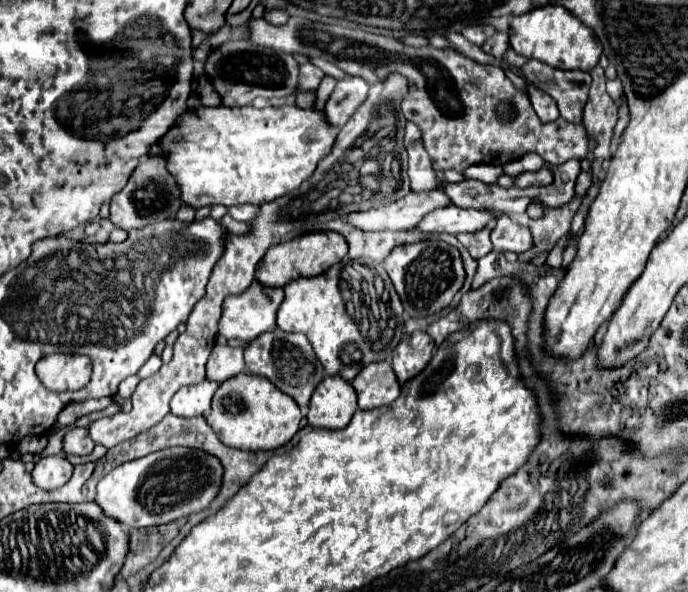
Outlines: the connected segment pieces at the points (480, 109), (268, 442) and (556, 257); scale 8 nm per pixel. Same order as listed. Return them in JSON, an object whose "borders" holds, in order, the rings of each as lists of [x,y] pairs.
{"borders":[[[[290,17],[282,27],[268,27],[270,31],[250,31],[250,41],[290,55],[302,53],[306,57],[324,57],[346,75],[362,77],[368,85],[384,81],[390,73],[404,75],[408,79],[408,91],[402,99],[402,113],[420,127],[424,149],[436,171],[454,169],[462,173],[476,163],[506,165],[526,153],[538,153],[552,165],[566,163],[568,159],[590,159],[584,127],[562,117],[546,125],[540,123],[530,99],[526,99],[526,91],[516,89],[496,65],[476,63],[452,49],[406,47],[396,37],[312,23],[300,17]]],[[[248,371],[220,383],[212,397],[212,411],[206,417],[208,425],[224,445],[244,451],[278,449],[286,445],[300,429],[300,419],[302,413],[292,397],[280,393],[280,389],[276,389],[266,377],[252,375]]],[[[568,235],[556,243],[556,247],[548,253],[544,265],[548,265],[548,267],[560,267],[562,265],[562,253],[564,253],[566,245],[568,245]]]]}

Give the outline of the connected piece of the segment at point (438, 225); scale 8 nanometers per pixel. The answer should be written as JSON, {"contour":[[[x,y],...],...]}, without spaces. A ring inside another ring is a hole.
{"contour":[[[450,203],[448,207],[440,207],[424,215],[424,219],[416,225],[416,229],[424,233],[436,231],[436,233],[458,235],[458,233],[470,233],[470,231],[482,229],[490,221],[490,217],[492,215],[488,211],[460,209]]]}

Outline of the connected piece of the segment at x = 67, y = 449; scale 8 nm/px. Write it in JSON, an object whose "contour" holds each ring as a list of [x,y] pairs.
{"contour":[[[74,429],[64,437],[64,455],[90,455],[94,449],[94,441],[90,439],[86,429]]]}

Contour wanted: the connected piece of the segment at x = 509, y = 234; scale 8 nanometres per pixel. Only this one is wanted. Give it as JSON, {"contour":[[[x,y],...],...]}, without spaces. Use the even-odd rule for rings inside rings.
{"contour":[[[500,215],[496,219],[496,227],[492,229],[492,243],[496,251],[514,253],[524,253],[534,245],[530,229],[526,225],[512,221],[508,215]]]}

